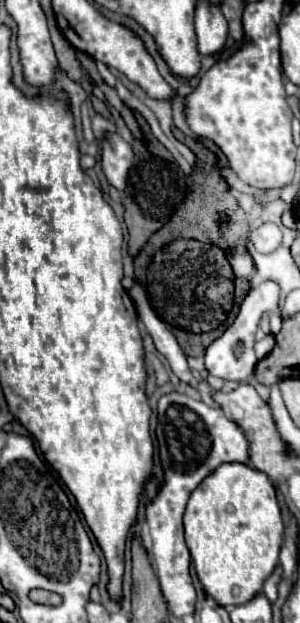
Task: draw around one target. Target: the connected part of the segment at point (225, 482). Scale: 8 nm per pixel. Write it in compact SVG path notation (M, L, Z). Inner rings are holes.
M220 465L190 495L184 537L202 591L220 607L244 605L262 593L264 581L278 565L284 525L272 483L250 465Z

